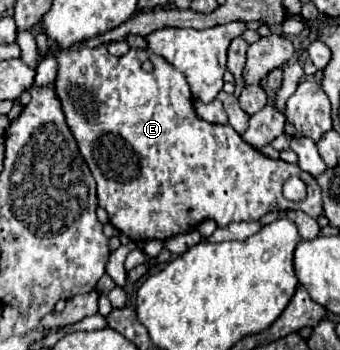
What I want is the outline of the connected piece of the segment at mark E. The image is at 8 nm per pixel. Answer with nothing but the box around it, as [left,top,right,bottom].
[55,46,323,242]

